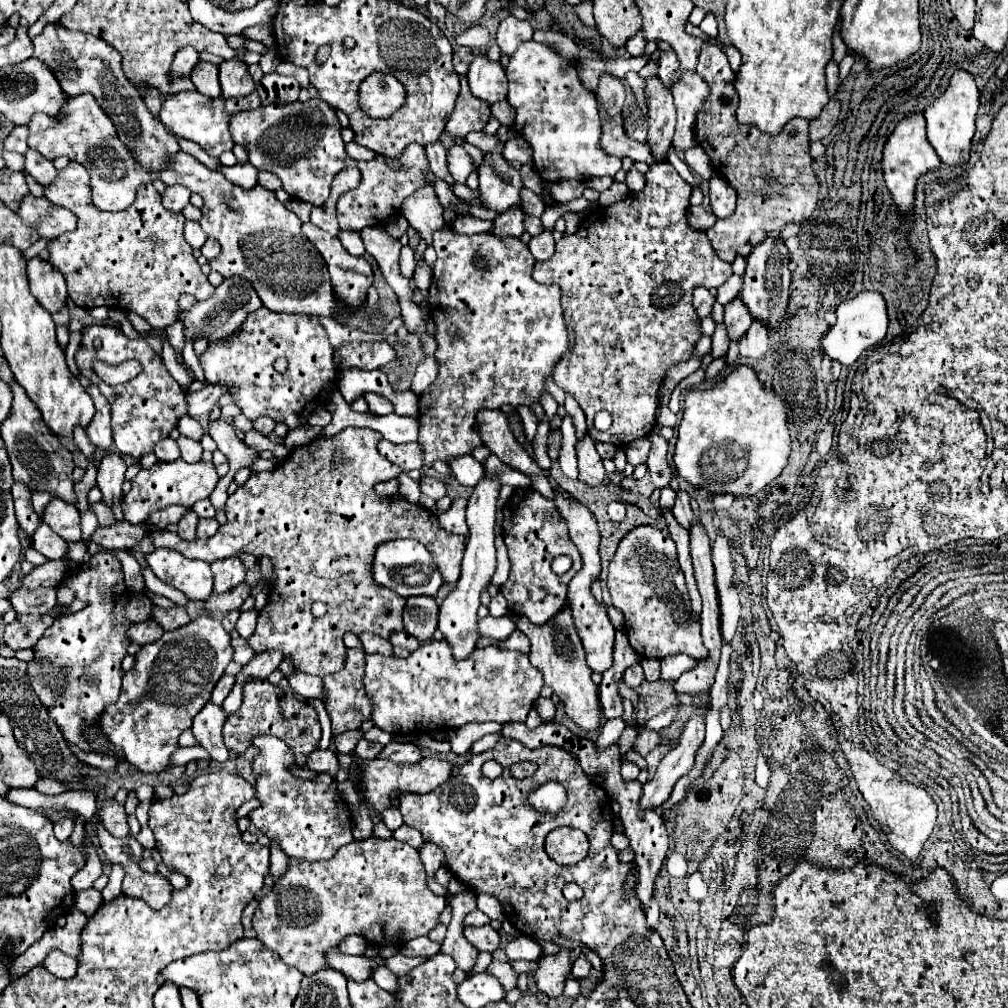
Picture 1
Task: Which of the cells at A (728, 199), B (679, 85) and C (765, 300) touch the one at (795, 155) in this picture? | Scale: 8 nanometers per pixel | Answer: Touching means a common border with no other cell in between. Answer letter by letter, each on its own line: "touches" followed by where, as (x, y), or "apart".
A: touches (734, 189)
B: touches (701, 105)
C: touches (760, 242)

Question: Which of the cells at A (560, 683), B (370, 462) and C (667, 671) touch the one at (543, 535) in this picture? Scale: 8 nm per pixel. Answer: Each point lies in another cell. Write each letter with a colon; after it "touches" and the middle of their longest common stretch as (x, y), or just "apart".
A: touches (538, 623)
B: apart
C: apart

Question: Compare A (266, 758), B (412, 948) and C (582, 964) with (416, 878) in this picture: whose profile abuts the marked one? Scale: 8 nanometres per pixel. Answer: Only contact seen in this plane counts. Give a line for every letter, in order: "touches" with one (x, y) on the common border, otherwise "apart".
A: touches (320, 860)
B: touches (412, 938)
C: apart

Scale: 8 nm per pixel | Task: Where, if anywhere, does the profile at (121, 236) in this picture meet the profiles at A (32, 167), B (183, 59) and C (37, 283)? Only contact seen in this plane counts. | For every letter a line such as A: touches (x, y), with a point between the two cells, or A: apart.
A: touches (53, 181)
B: apart
C: touches (62, 275)

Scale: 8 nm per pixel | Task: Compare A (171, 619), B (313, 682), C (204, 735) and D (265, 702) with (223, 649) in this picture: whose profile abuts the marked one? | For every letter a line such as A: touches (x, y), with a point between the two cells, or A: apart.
A: touches (178, 627)
B: apart
C: touches (197, 713)
D: apart

